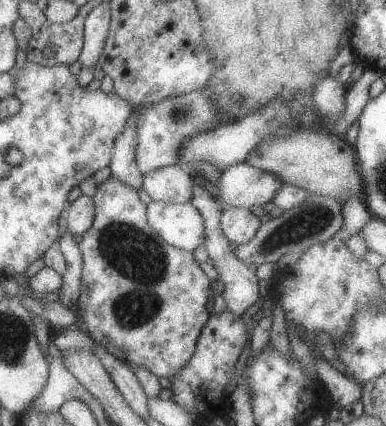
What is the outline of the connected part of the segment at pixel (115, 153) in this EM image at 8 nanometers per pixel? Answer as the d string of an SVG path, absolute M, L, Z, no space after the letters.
M133 107L134 112L129 116L124 130L115 140L112 149L109 169L111 177L121 182L124 186L137 191L142 187L142 175L139 173L134 160L135 149L135 124L136 112L141 107Z

